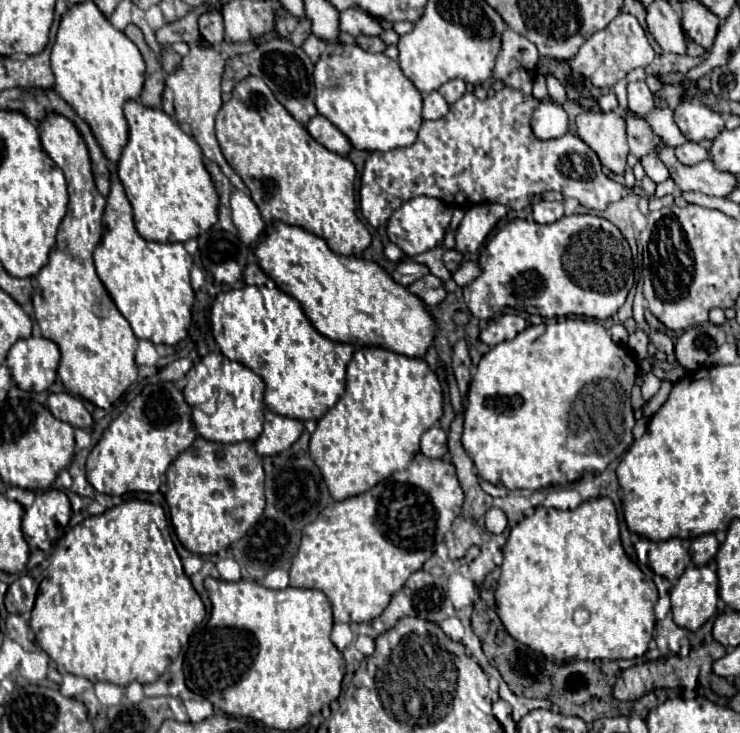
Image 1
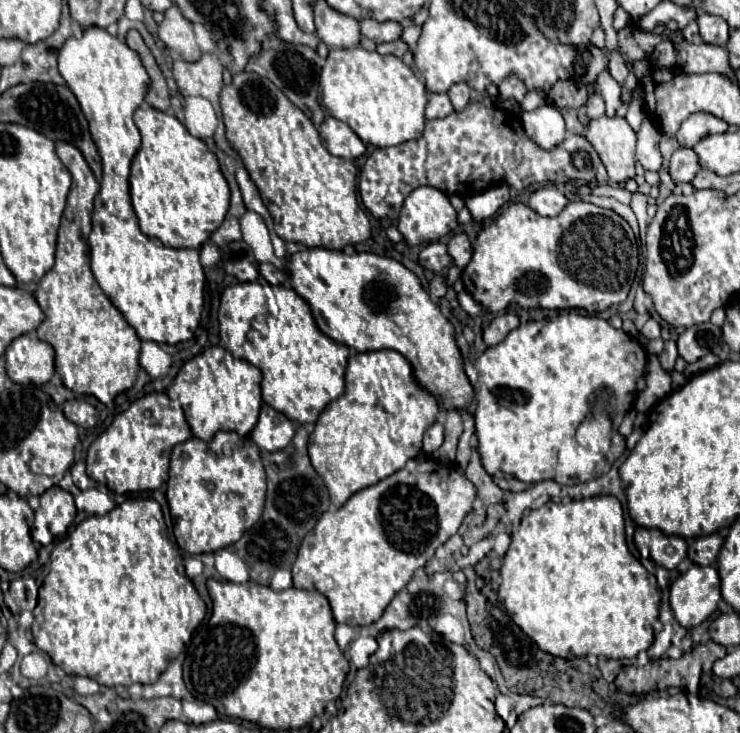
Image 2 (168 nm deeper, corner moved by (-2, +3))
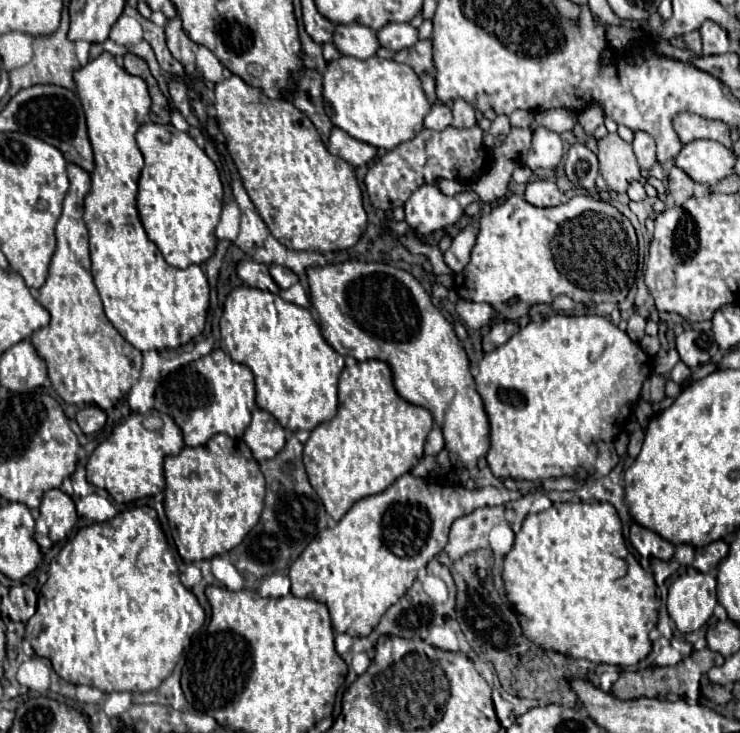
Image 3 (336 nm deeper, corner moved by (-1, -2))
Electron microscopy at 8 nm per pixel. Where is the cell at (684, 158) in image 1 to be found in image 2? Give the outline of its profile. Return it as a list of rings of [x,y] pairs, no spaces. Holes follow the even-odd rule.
[[[678,148],[674,154],[672,154],[672,160],[670,160],[670,176],[674,182],[680,182],[680,184],[686,184],[690,182],[696,172],[700,170],[700,162],[696,158],[696,152],[692,148]]]

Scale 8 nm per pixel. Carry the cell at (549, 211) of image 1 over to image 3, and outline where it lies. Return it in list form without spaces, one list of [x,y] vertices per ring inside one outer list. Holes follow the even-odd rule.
[[[537,179],[527,183],[525,199],[535,207],[555,207],[565,201],[565,195],[557,189],[553,179]]]

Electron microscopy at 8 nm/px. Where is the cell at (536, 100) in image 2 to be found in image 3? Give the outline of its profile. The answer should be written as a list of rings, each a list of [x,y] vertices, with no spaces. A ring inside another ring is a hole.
[[[513,111],[509,115],[509,121],[513,127],[521,127],[521,129],[527,129],[533,121],[533,113],[531,111]]]

